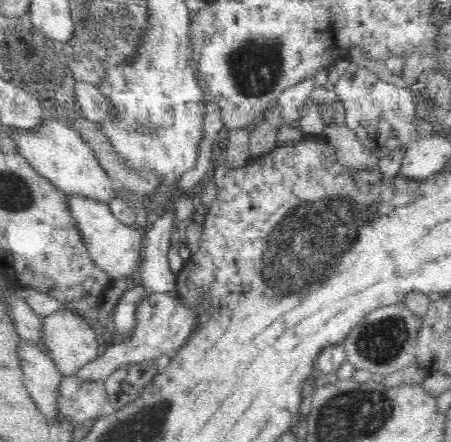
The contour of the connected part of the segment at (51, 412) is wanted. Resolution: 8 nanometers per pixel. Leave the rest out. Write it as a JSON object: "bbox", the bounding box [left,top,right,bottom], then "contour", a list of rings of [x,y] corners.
{"bbox":[16,342,62,424],"contour":[[[23,342],[18,345],[16,352],[22,364],[24,385],[37,409],[43,413],[49,424],[57,424],[58,385],[62,381],[62,373],[42,347]]]}

